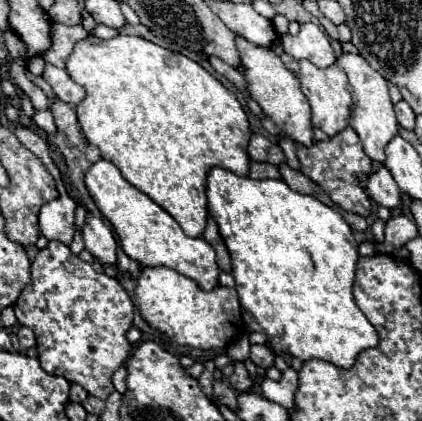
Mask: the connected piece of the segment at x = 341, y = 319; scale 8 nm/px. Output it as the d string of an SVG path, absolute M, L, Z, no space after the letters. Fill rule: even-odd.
M222 167L210 169L206 177L206 197L208 211L218 223L222 241L232 257L232 275L240 305L250 313L252 323L268 337L274 353L292 355L300 361L316 357L330 361L336 367L350 369L360 351L378 347L378 331L364 317L352 297L360 255L352 229L340 213L312 195L292 191L282 179L250 179L234 175Z

